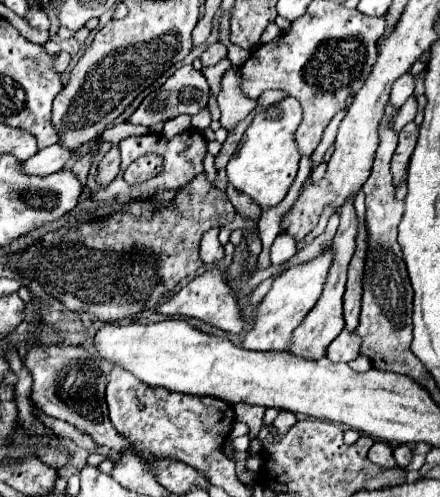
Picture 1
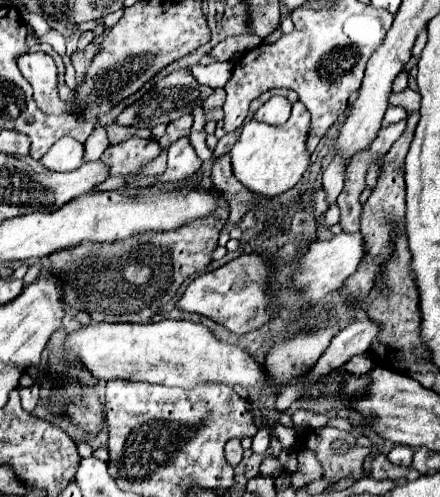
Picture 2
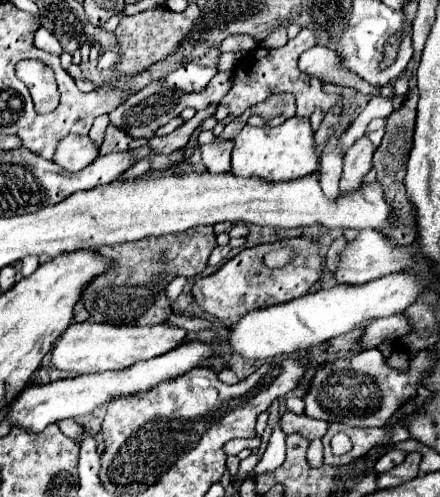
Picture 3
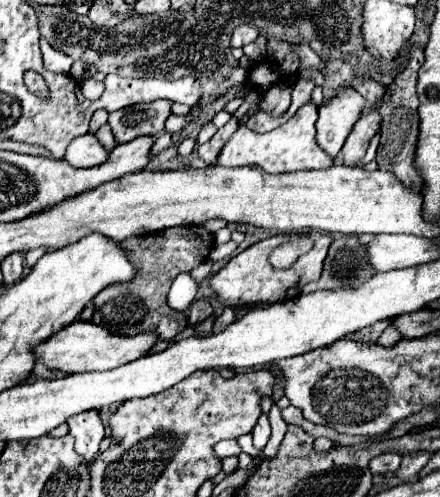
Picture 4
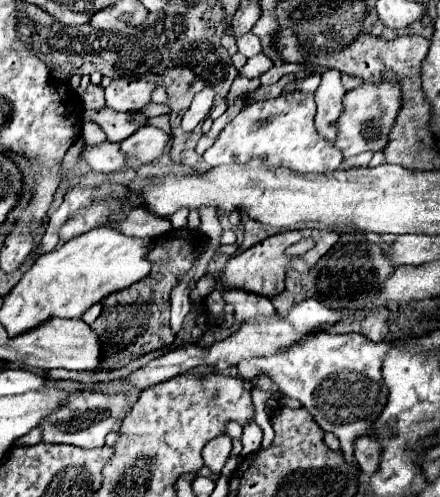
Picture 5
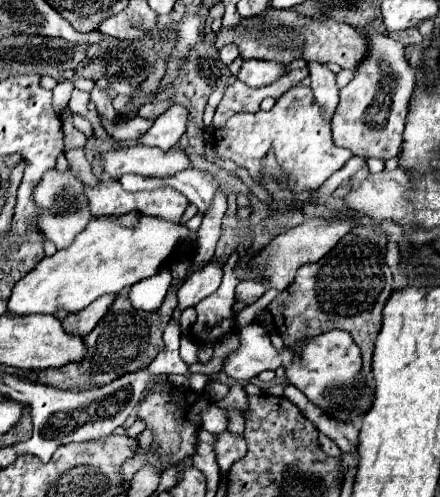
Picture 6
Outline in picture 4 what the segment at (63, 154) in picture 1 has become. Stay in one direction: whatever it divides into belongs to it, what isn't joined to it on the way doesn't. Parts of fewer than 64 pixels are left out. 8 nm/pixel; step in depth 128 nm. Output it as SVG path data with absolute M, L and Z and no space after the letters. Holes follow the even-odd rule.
M84 134L74 138L68 148L64 160L74 168L92 168L108 160L108 152L102 148L102 144L92 134Z

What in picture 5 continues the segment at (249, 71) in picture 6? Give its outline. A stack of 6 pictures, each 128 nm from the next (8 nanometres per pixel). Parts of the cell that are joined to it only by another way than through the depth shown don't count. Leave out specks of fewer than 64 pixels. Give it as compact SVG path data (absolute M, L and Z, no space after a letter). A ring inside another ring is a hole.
M260 54L260 56L254 56L248 60L248 64L240 70L240 76L246 76L246 78L258 78L260 74L264 74L266 70L270 70L274 64L272 60L268 60L268 56Z

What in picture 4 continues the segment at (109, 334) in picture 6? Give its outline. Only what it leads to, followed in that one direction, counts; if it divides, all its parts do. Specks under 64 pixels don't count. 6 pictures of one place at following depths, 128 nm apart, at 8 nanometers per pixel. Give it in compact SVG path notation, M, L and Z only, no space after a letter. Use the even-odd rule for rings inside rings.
M202 226L168 228L160 234L128 238L120 246L128 252L130 262L136 266L136 276L130 282L110 284L94 296L92 322L108 328L108 332L124 336L134 336L144 330L156 330L160 334L160 340L172 340L180 330L186 328L186 324L184 320L180 324L176 318L176 310L166 304L170 284L180 272L190 272L208 258L208 250L214 246L214 236Z

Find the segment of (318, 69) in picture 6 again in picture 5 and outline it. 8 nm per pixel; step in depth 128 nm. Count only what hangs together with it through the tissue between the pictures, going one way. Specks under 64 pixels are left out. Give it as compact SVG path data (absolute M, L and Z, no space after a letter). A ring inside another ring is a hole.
M326 70L322 74L322 84L316 90L316 104L318 104L316 130L330 144L334 144L338 136L338 118L344 110L344 104L342 104L344 94L346 94L346 88L340 82L340 72Z

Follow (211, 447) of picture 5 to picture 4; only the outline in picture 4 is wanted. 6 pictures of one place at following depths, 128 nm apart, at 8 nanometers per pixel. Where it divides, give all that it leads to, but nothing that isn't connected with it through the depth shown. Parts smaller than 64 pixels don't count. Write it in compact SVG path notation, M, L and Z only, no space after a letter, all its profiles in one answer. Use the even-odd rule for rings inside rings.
M224 440L224 442L218 442L216 446L214 446L214 452L216 452L216 456L238 456L240 452L242 452L242 448L238 446L238 442L236 440Z

